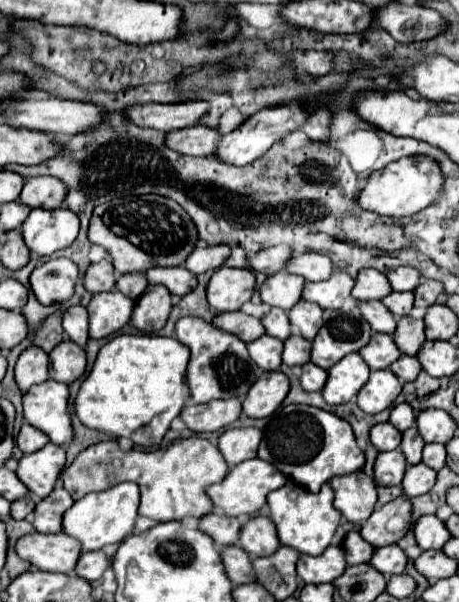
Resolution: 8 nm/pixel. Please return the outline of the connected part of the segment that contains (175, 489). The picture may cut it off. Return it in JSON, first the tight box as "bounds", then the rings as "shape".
{"bounds":[60,438,228,522],"shape":[[[180,438],[168,448],[152,452],[122,450],[116,440],[98,442],[84,448],[76,460],[60,472],[62,486],[74,500],[80,500],[88,492],[102,492],[120,482],[136,482],[140,486],[140,508],[138,514],[156,522],[180,520],[182,516],[200,518],[212,512],[210,498],[204,488],[220,482],[228,474],[228,464],[218,452],[218,446],[204,438]]]}

